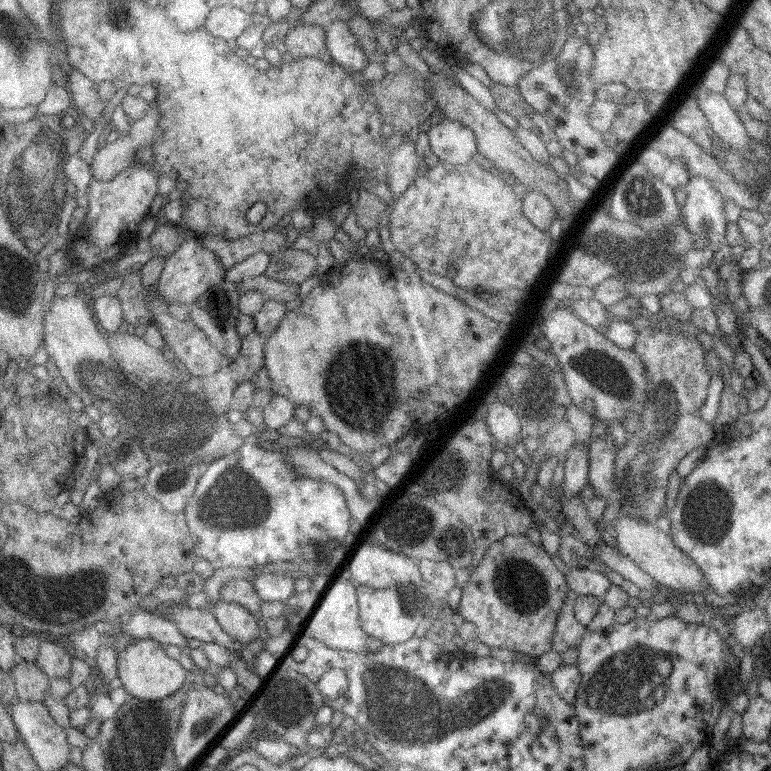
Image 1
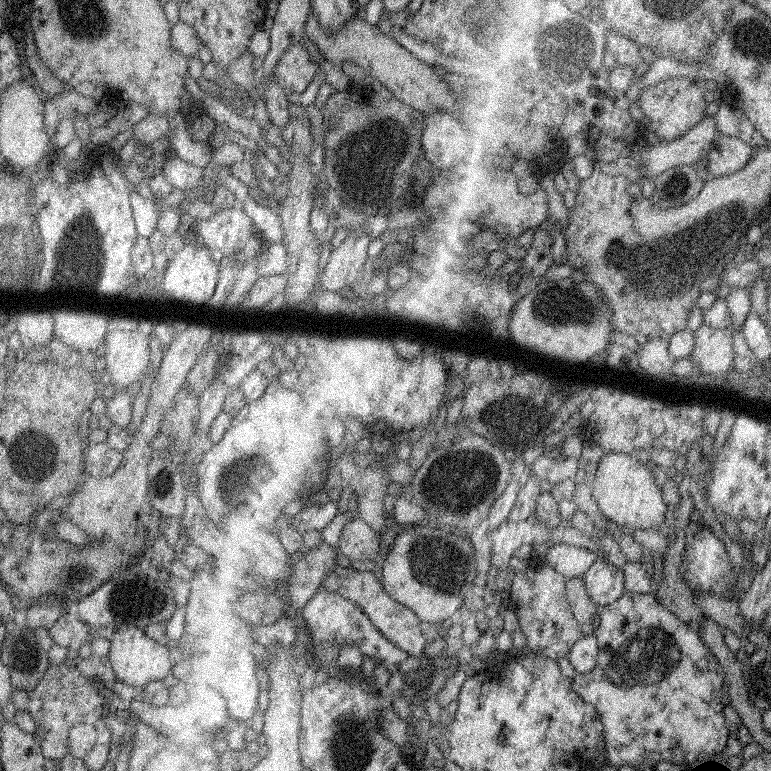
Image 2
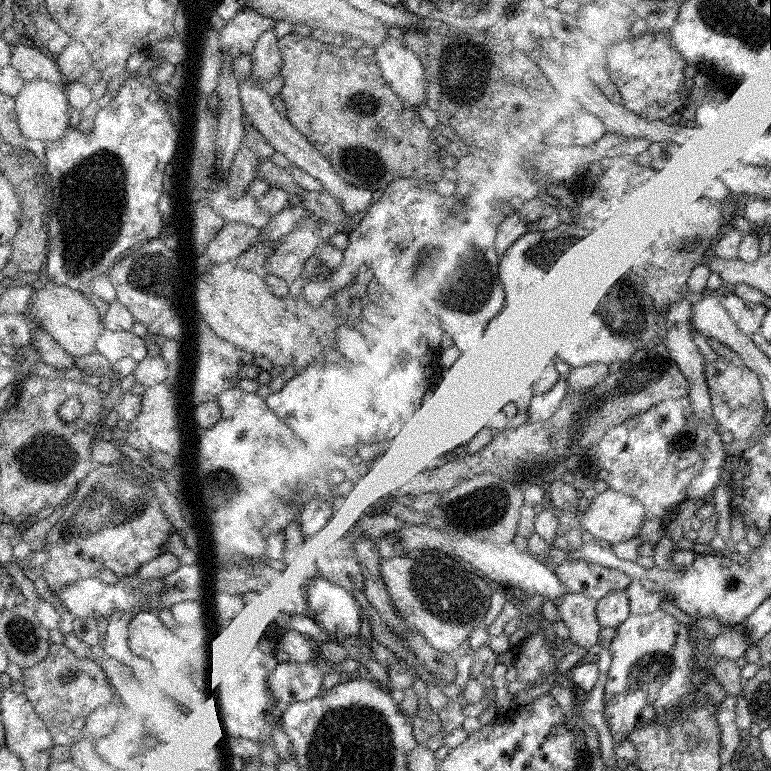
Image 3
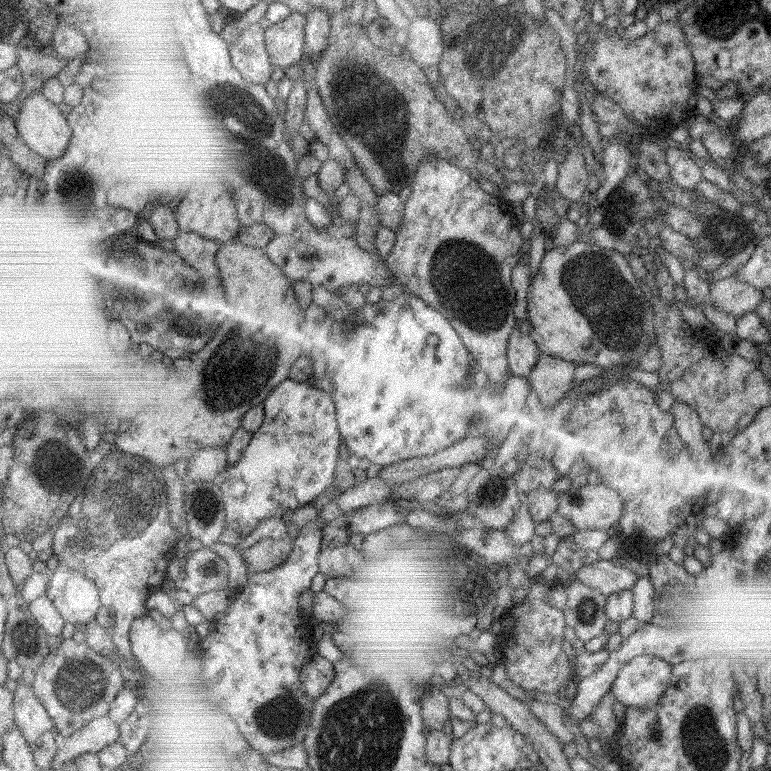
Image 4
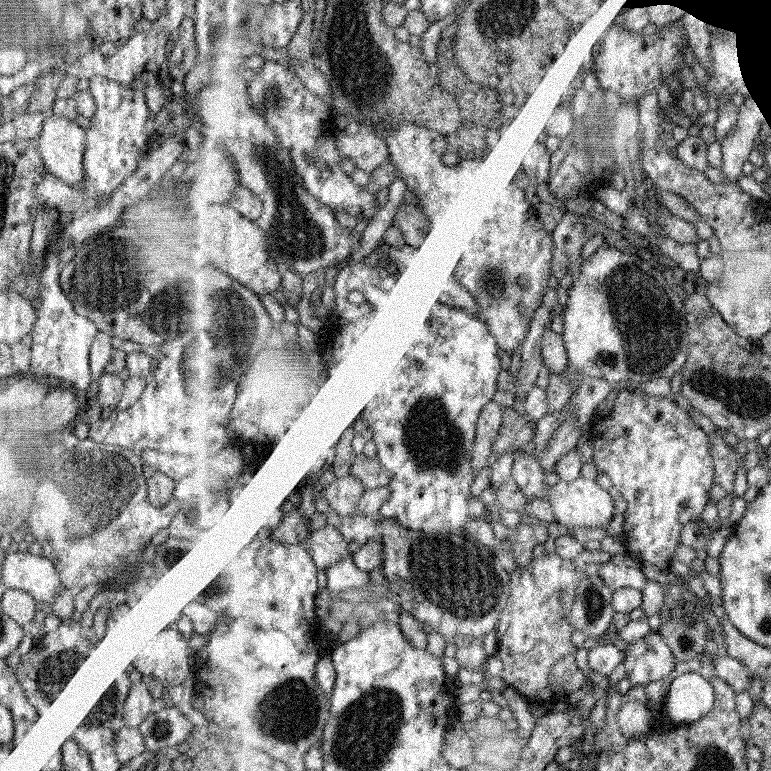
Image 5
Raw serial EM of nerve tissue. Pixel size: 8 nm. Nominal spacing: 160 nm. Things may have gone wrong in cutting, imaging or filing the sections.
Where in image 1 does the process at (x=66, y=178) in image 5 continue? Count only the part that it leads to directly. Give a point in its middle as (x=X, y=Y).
(x=8, y=57)

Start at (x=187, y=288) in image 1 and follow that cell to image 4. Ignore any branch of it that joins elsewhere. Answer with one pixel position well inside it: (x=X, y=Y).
(x=207, y=209)

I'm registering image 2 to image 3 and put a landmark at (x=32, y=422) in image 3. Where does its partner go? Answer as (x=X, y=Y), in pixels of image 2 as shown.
(x=27, y=418)

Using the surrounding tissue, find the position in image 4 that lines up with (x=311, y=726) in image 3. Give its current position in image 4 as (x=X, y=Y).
(x=318, y=723)

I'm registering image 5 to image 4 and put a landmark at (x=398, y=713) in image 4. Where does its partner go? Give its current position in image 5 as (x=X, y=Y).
(x=401, y=713)

